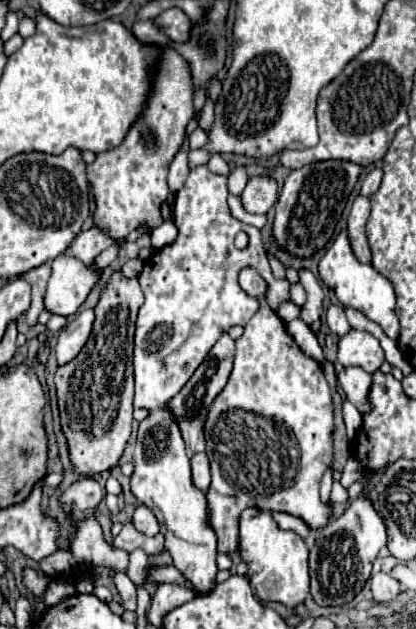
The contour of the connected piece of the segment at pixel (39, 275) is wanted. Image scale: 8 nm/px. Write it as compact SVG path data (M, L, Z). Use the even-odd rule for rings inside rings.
M41 265L21 275L31 285L31 307L25 315L29 325L37 325L37 317L45 309L45 291L49 275L51 275L51 265Z

